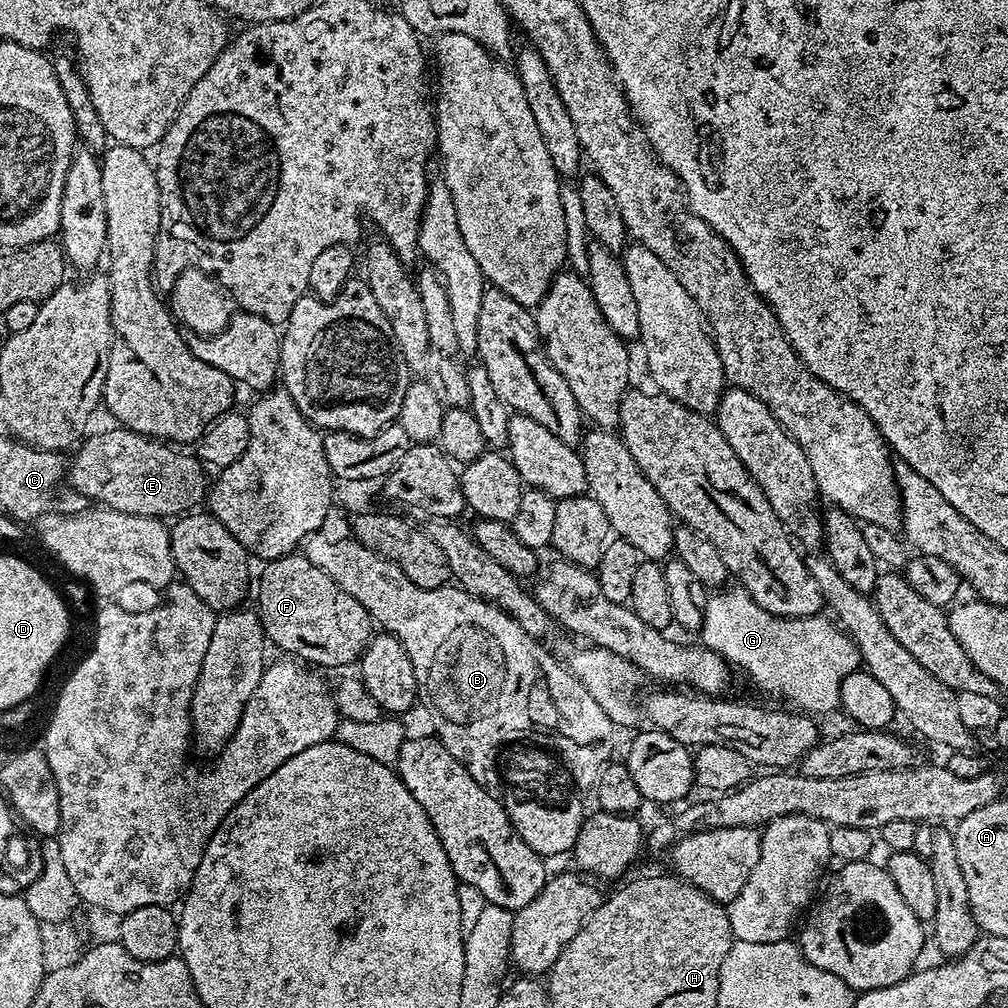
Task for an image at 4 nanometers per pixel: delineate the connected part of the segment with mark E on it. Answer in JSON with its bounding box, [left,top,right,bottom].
[66,426,210,518]

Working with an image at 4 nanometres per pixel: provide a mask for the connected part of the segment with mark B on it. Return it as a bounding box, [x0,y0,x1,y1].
[302,535,614,793]

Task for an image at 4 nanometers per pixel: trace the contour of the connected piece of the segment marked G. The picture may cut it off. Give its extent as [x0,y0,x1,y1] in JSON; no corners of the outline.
[698,587,862,713]

